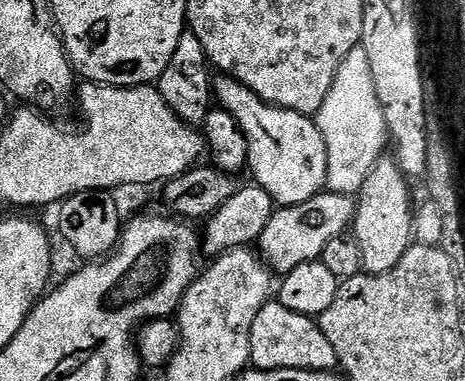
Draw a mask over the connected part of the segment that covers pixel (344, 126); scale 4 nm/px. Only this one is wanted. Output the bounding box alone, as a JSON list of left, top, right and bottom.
[314,45,389,196]

